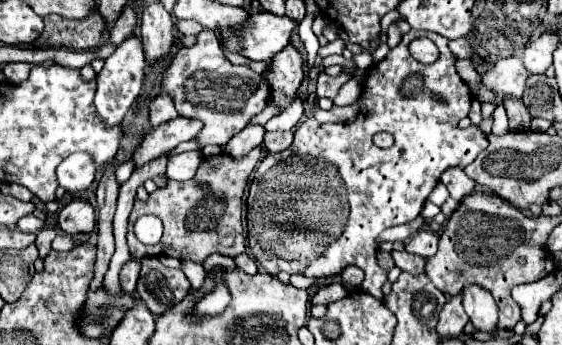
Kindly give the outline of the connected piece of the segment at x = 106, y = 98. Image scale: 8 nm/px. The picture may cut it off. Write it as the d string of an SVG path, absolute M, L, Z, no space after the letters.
M131 35L113 51L113 55L105 61L103 71L97 75L95 107L97 107L97 113L101 115L101 119L105 121L105 125L111 127L111 125L117 125L123 121L127 109L141 93L143 77L145 77L145 61L143 61L143 53L141 53L141 41L135 35Z

